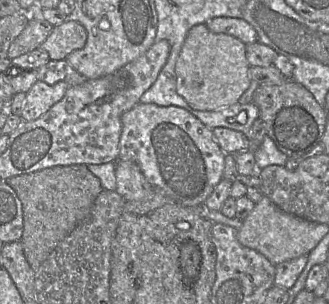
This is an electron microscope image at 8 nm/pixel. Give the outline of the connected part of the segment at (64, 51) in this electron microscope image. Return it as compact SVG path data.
M74 18L53 27L40 49L49 54L51 60L65 60L73 51L82 49L87 42L85 27Z

